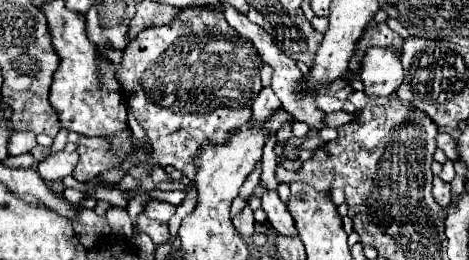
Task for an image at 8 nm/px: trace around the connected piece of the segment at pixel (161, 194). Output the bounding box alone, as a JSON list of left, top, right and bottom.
[152,189,186,205]

